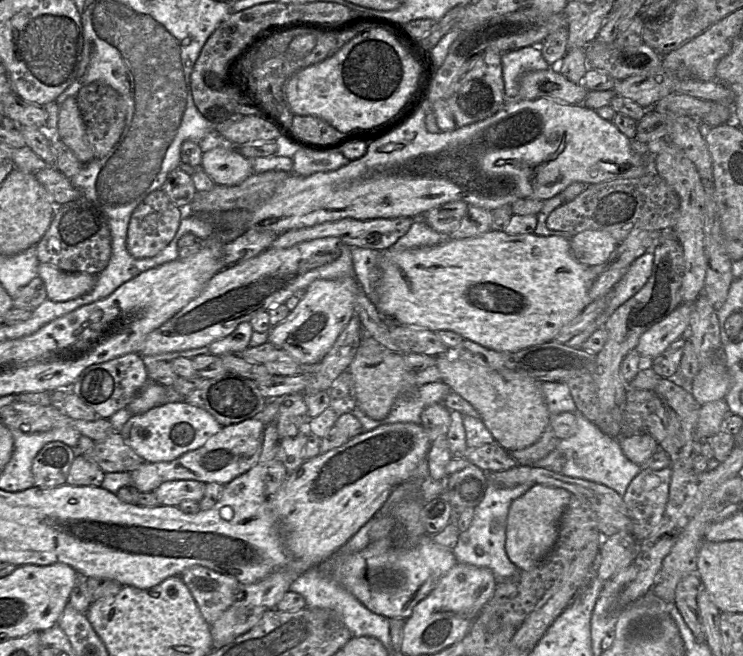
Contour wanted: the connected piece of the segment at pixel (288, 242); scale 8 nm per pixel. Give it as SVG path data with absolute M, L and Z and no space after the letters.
M412 217L376 218L370 220L356 220L344 218L333 222L325 222L311 227L293 229L278 235L272 242L274 249L287 249L304 241L325 237L336 237L350 247L361 247L378 251L386 251L394 245L399 238L405 235L413 224Z

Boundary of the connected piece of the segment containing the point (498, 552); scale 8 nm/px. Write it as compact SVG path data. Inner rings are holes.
M488 483L483 499L474 508L469 528L459 533L457 543L452 550L457 562L490 569L497 583L519 571L505 551L507 516L512 501L523 495L533 485L535 484L524 483L511 488L502 488Z

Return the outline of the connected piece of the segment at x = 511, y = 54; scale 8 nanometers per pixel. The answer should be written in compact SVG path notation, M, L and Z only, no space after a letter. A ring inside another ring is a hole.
M526 46L502 53L501 62L507 100L519 99L519 79L524 73L551 67L544 59L539 46Z

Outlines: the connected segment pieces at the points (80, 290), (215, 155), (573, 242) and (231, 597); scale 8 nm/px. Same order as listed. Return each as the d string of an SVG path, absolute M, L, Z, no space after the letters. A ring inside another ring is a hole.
M39 263L38 276L44 281L47 298L63 302L90 292L95 286L97 275L85 272L65 272L52 265Z
M219 145L204 151L200 168L215 184L225 186L237 185L253 173L249 159L236 146Z
M585 230L570 237L571 255L577 262L589 267L605 263L619 244L603 230Z
M200 565L186 569L181 578L209 625L238 599L241 589L241 583L235 577Z

